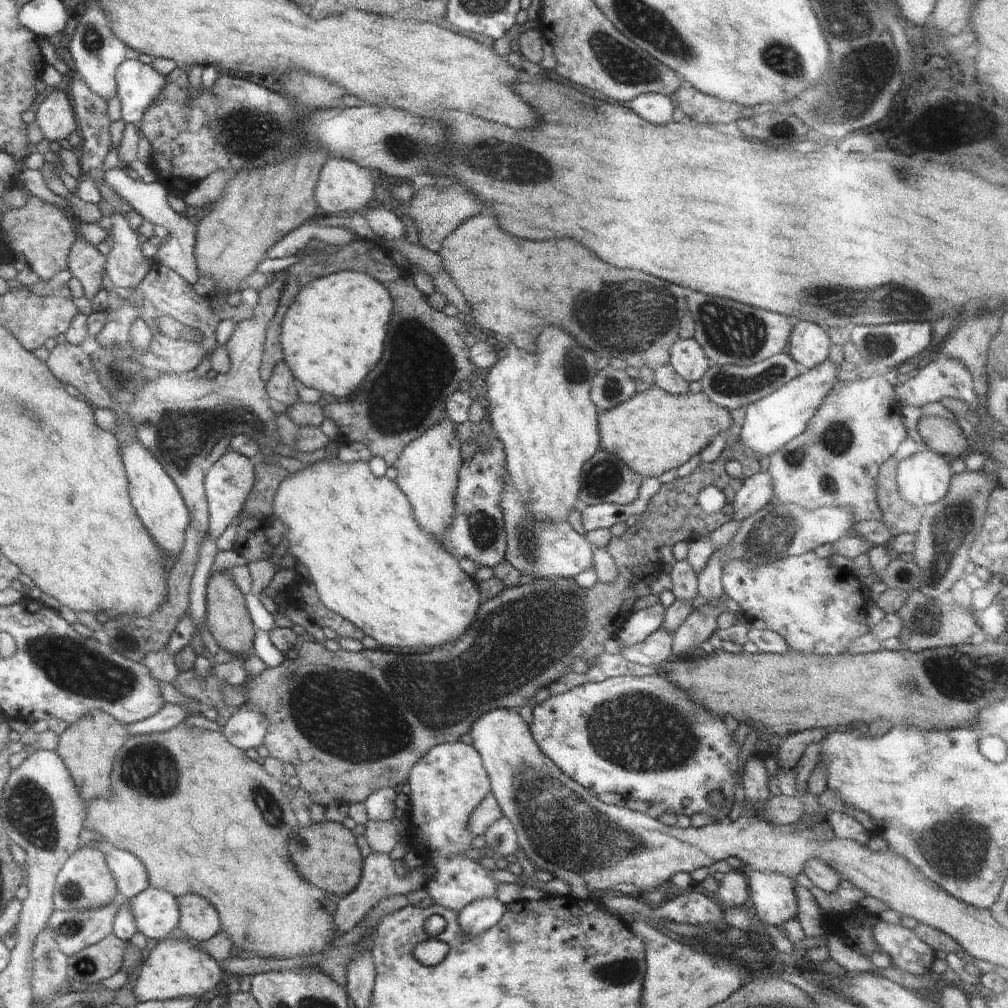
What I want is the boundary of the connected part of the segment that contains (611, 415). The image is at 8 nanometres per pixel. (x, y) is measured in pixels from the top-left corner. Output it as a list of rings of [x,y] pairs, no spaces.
[[[657,386],[632,396],[617,408],[618,412],[612,408],[600,418],[602,449],[617,454],[642,478],[678,469],[737,422],[729,409],[717,406],[702,392],[672,395]]]

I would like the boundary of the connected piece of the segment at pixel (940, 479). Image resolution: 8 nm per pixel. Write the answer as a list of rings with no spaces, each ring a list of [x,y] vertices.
[[[922,447],[920,452],[902,460],[897,464],[896,485],[901,502],[908,507],[921,510],[927,505],[939,502],[949,490],[954,471],[951,469],[951,459],[940,455],[927,447]]]

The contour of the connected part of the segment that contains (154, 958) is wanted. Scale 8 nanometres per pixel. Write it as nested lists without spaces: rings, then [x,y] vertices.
[[[188,938],[160,941],[156,948],[145,952],[141,965],[140,974],[133,987],[133,994],[140,1003],[172,1001],[185,997],[201,1000],[201,997],[222,990],[228,978],[219,964],[197,946],[193,947]]]

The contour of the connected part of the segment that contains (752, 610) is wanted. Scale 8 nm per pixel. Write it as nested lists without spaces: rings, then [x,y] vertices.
[[[815,552],[804,554],[804,556],[792,556],[784,559],[770,559],[760,560],[760,562],[748,561],[747,559],[737,559],[728,562],[723,566],[723,574],[721,577],[721,584],[723,587],[725,597],[734,600],[740,608],[741,614],[750,622],[757,630],[768,630],[780,634],[784,638],[784,642],[788,644],[788,649],[797,651],[798,653],[810,653],[816,655],[838,655],[847,652],[847,646],[860,636],[868,633],[869,627],[867,626],[867,609],[872,603],[870,599],[870,589],[866,588],[861,579],[856,580],[856,576],[852,576],[854,572],[845,568],[836,568],[828,563],[827,558],[817,556]]]

